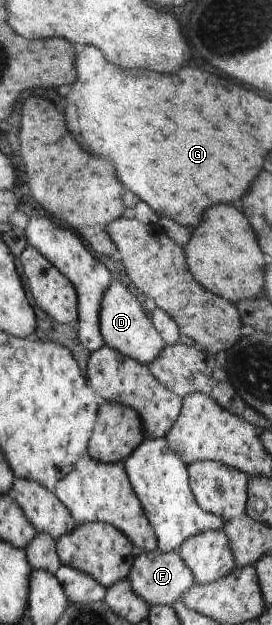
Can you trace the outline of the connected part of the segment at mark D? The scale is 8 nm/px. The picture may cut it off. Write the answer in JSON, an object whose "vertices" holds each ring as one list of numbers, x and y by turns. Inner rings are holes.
{"vertices":[[112,279,110,288,104,292,100,313,100,333,104,344,123,356,136,360,142,366,148,366,157,359,165,347,162,336,154,328,153,322,146,317,137,298,117,279]]}

